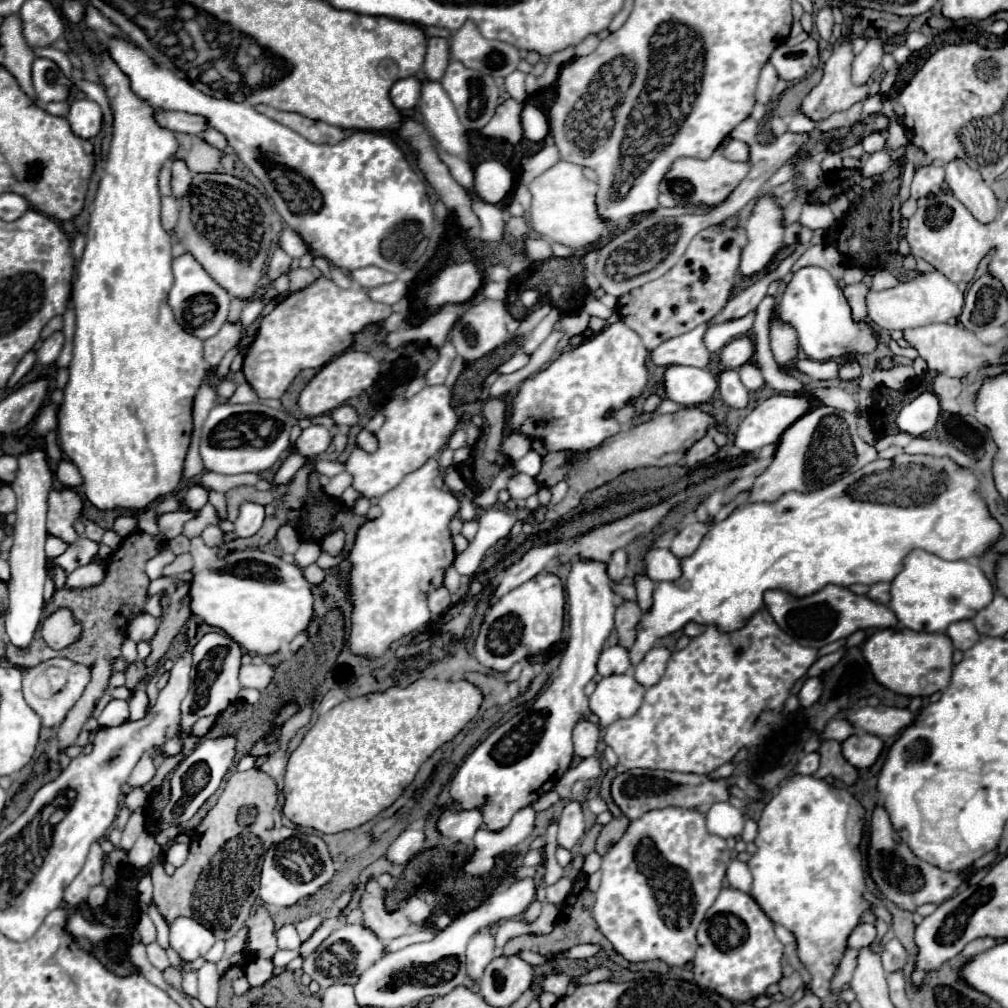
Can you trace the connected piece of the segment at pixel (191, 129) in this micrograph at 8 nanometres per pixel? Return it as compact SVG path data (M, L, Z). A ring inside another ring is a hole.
M157 111L157 123L163 127L169 127L171 131L183 131L183 133L203 133L209 125L199 115L191 113L179 113L179 111Z

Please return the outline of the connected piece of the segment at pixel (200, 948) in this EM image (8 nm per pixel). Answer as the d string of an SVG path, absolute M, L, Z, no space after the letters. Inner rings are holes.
M189 917L175 919L169 929L169 943L185 961L203 957L215 945L215 935Z

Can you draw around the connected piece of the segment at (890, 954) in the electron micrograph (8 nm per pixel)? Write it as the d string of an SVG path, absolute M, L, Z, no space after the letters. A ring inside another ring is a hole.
M893 937L893 939L885 945L885 949L883 949L883 953L881 953L881 963L883 963L883 967L887 969L887 973L893 973L893 971L897 971L897 969L903 969L905 961L907 961L907 951L905 951L905 947L901 945L901 941Z

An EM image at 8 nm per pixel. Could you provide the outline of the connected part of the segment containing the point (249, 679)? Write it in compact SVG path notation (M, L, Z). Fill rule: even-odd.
M263 663L263 665L243 665L239 679L241 679L243 687L253 687L253 689L263 691L271 683L273 675L275 675L275 667L269 665L269 663Z

